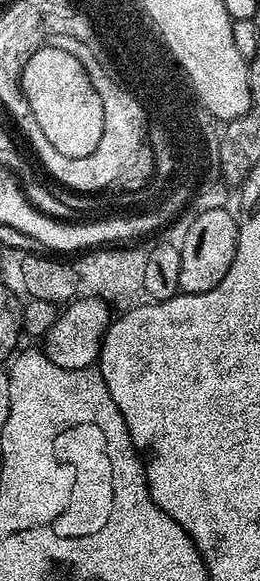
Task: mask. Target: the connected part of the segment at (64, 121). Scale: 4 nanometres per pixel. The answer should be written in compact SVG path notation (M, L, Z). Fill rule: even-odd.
M38 47L25 59L20 69L20 90L26 96L26 109L36 115L36 123L40 123L40 131L56 151L68 155L72 159L81 159L84 155L92 155L100 143L100 131L104 131L104 107L100 103L100 95L90 82L85 68L76 56L68 51L53 47Z

